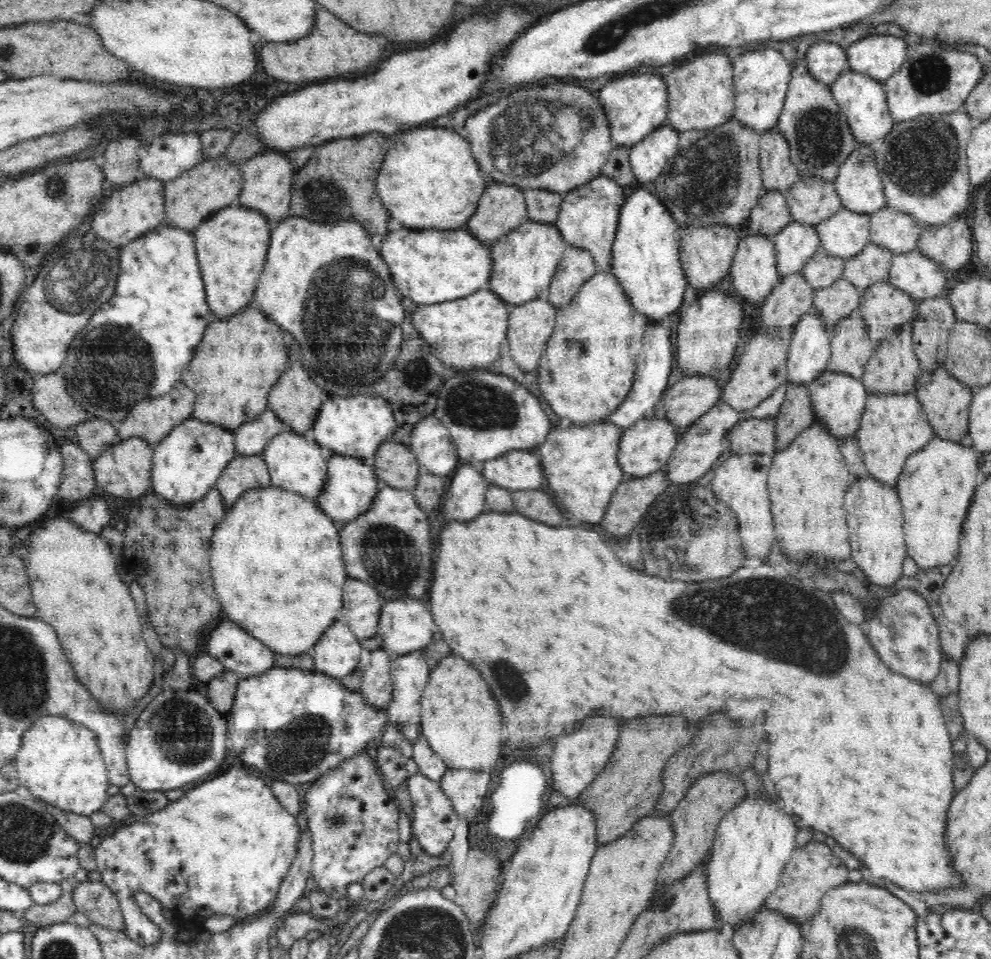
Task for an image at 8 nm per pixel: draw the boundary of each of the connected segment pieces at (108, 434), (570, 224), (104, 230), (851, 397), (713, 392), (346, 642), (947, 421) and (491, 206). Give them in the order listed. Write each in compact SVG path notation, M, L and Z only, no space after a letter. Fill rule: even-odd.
M94 417L73 429L78 435L79 446L94 462L98 461L104 451L121 441L116 428L108 420Z
M604 173L596 175L581 187L574 187L573 190L563 194L559 215L554 224L567 246L582 248L594 257L597 270L610 271L620 208L623 207L626 199L624 188Z
M144 176L120 188L111 188L110 197L98 206L98 212L94 214L91 228L94 229L96 237L110 242L112 246L121 248L131 240L162 226L166 220L164 210L165 198L162 182Z
M826 371L805 386L809 393L816 422L827 428L830 435L834 435L838 442L841 443L858 432L868 394L862 378L854 379L852 376L840 372Z
M684 376L666 391L659 412L679 431L683 431L720 402L721 389L716 378Z
M335 620L321 637L310 650L318 673L339 679L358 667L362 647L346 622Z
M938 366L936 370L923 369L916 378L915 393L922 409L926 411L929 424L935 431L935 436L942 440L959 443L969 432L969 408L973 399L973 391L954 379L945 366Z
M488 181L477 209L464 227L480 243L491 248L526 218L527 208L520 187Z

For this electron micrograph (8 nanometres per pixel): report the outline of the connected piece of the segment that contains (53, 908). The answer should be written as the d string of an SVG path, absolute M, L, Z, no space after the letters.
M63 893L61 898L52 904L34 904L23 916L34 923L34 929L39 926L68 922L78 912L71 895Z

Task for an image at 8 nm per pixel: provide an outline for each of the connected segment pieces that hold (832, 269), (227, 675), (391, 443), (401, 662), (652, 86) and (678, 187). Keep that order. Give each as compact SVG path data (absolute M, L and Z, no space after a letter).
M821 251L816 252L803 266L804 278L814 290L826 288L843 276L843 261L840 258L826 256Z
M226 670L207 683L206 697L216 710L224 715L229 712L240 681L241 678L235 672Z
M386 440L372 456L372 465L381 485L412 490L420 473L411 448L394 440Z
M418 649L418 652L409 652L405 655L398 655L395 660L391 660L390 663L390 674L392 675L393 680L393 693L392 698L390 699L387 713L388 720L396 722L397 728L405 736L406 739L414 742L421 735L421 694L423 693L423 688L426 686L430 677L430 662L426 662L425 653L421 649Z
M624 74L613 77L596 92L606 113L615 146L632 147L667 120L668 91L664 76L658 74Z
M732 118L713 129L679 133L678 150L669 158L662 172L662 180L650 186L650 192L658 192L658 200L678 221L679 228L730 225L743 231L751 210L764 192L759 165L760 133Z

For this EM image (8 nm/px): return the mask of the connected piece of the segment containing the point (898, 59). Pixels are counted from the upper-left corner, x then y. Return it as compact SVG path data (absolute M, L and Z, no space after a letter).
M879 34L865 36L846 48L850 70L877 81L889 79L907 58L908 44L900 37Z

